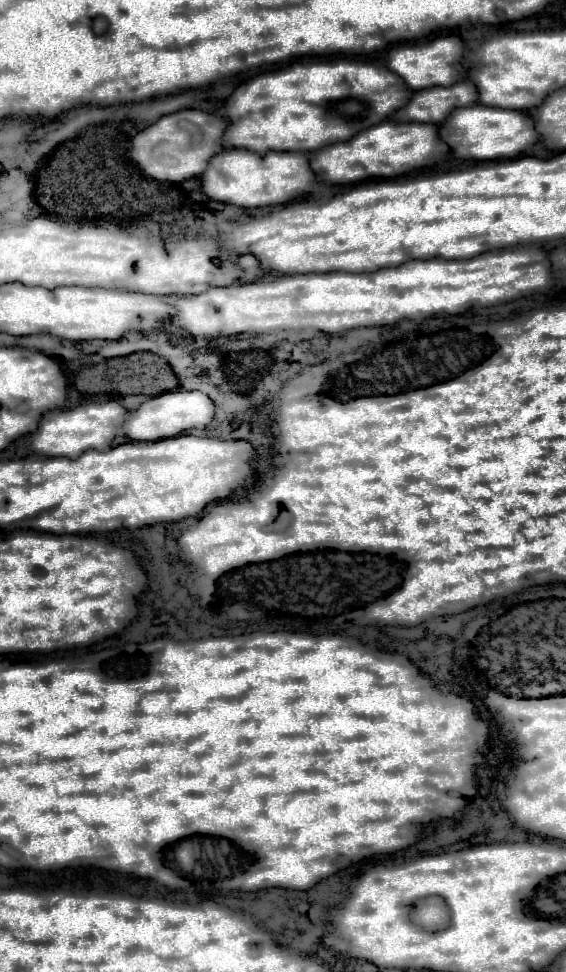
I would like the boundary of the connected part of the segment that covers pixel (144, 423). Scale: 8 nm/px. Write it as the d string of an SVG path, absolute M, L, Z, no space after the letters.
M176 390L176 392L164 392L160 396L154 396L148 402L144 402L138 410L130 412L126 424L122 426L122 432L132 440L162 440L194 428L204 428L212 420L214 420L214 402L210 400L210 396L206 396L200 390L192 390L192 392Z

